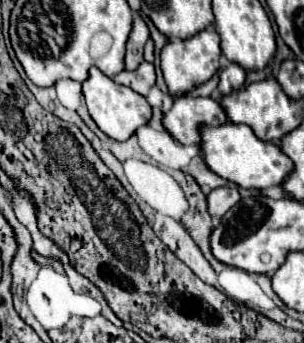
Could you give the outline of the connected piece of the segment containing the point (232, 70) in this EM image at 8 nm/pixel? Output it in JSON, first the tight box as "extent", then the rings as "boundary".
{"extent":[217,62,245,94],"boundary":[[[231,62],[227,68],[223,68],[219,72],[219,86],[217,88],[221,94],[229,94],[229,92],[241,88],[243,82],[245,82],[245,70],[239,64]]]}

